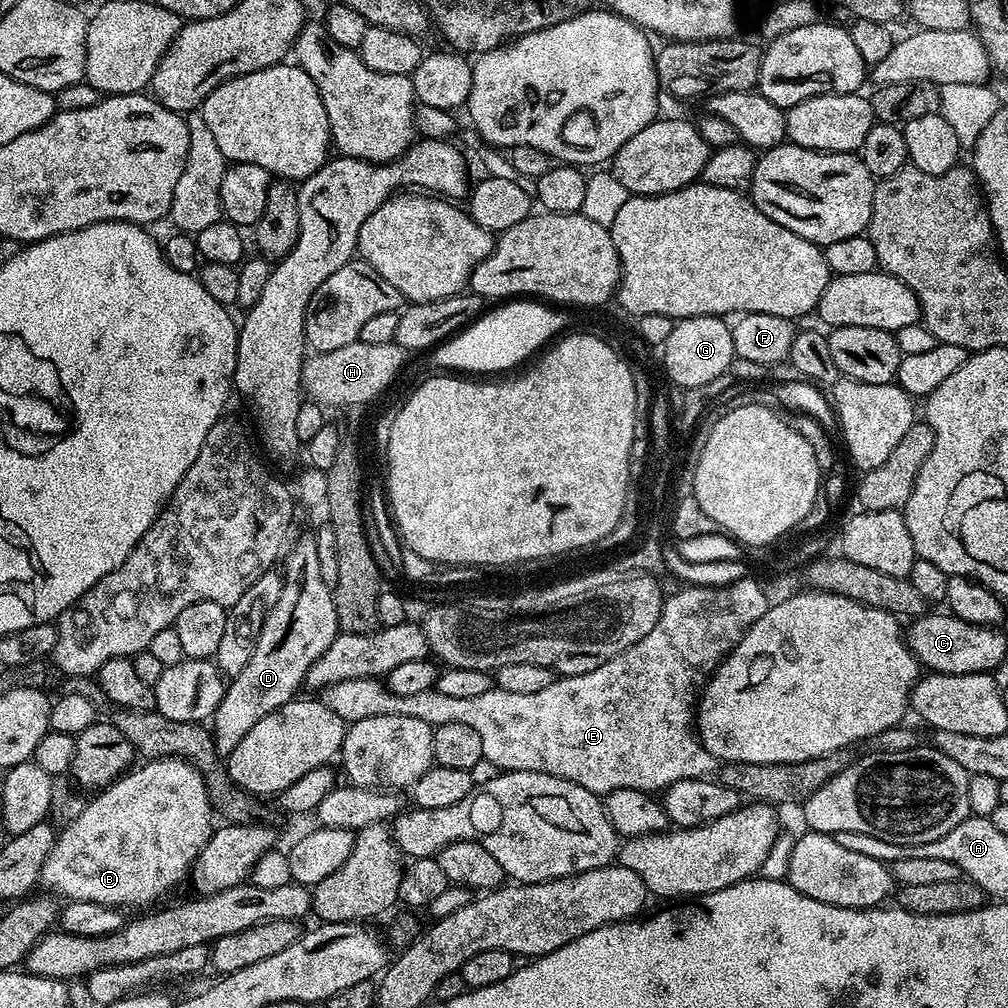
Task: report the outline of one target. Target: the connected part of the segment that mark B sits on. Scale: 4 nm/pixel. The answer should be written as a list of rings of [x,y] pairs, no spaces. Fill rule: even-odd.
[[[168,756],[164,760],[149,760],[141,763],[139,766],[133,767],[124,773],[119,780],[109,784],[107,788],[95,793],[85,803],[82,814],[78,814],[78,818],[74,818],[74,822],[63,825],[62,831],[56,837],[56,845],[50,850],[50,854],[46,858],[46,862],[40,871],[39,883],[45,884],[49,893],[55,894],[60,898],[68,900],[85,900],[86,902],[98,902],[99,904],[109,904],[111,908],[123,909],[124,904],[129,904],[132,908],[143,909],[145,906],[152,906],[159,896],[164,896],[168,892],[168,888],[176,888],[180,883],[189,879],[192,871],[192,865],[199,858],[201,850],[204,849],[208,842],[208,837],[213,831],[214,809],[208,798],[208,785],[206,776],[201,769],[195,764],[189,764],[186,760],[179,760],[176,756]]]

